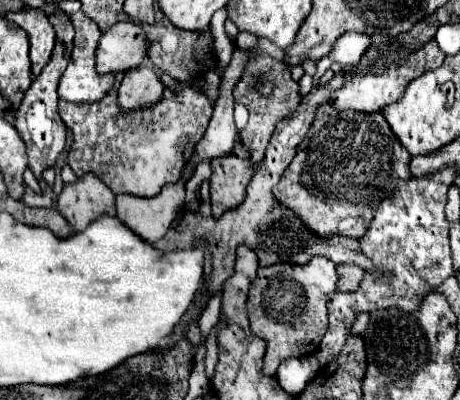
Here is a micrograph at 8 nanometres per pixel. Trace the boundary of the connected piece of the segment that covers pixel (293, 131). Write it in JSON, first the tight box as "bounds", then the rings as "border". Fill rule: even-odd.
{"bounds":[157,106,371,298],"border":[[[297,106],[297,110],[291,116],[283,118],[277,124],[275,134],[271,138],[271,148],[267,148],[263,162],[257,166],[257,170],[255,170],[255,174],[253,174],[253,178],[247,186],[247,198],[245,198],[243,204],[223,212],[221,218],[215,218],[211,214],[211,204],[209,202],[201,202],[199,214],[181,210],[179,216],[175,218],[175,222],[171,224],[169,232],[157,242],[157,248],[161,248],[161,250],[179,250],[179,248],[191,248],[193,240],[197,236],[207,238],[207,242],[211,246],[211,252],[213,252],[213,274],[211,274],[211,280],[209,280],[207,298],[209,298],[209,294],[217,292],[223,286],[223,282],[233,274],[235,248],[239,244],[249,246],[257,254],[259,266],[269,266],[269,264],[275,264],[275,262],[307,264],[315,256],[325,256],[325,258],[333,260],[335,264],[357,264],[363,270],[371,268],[369,260],[361,252],[361,244],[359,244],[357,238],[347,238],[347,236],[321,238],[315,232],[311,232],[305,226],[305,222],[291,208],[283,206],[273,196],[273,188],[279,184],[285,168],[295,158],[297,146],[307,136],[311,124],[313,124],[313,112],[299,112],[299,106]]]}

